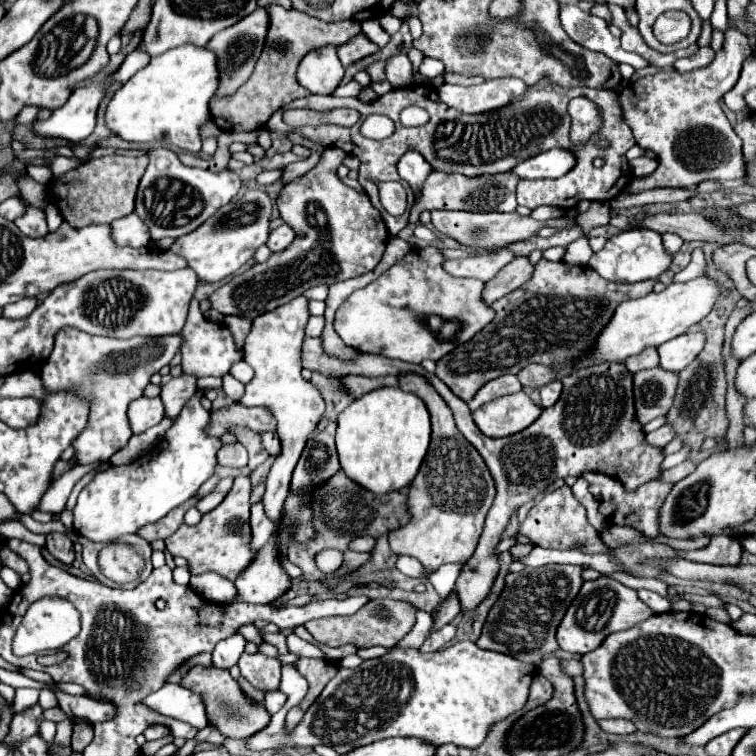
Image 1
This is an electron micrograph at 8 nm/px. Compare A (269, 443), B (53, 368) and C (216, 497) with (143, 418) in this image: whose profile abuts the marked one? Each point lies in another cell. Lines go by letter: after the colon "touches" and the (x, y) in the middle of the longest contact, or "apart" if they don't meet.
A: apart
B: touches (127, 413)
C: apart

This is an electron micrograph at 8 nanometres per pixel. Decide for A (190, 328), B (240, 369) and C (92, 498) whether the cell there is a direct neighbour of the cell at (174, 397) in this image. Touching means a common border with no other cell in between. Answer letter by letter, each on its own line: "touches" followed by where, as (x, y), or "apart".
A: touches (190, 374)
B: apart
C: touches (186, 402)

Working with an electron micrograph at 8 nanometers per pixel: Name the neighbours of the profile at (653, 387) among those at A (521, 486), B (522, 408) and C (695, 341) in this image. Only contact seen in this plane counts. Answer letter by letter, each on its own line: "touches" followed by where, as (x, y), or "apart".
A: touches (634, 401)
B: apart
C: touches (668, 370)

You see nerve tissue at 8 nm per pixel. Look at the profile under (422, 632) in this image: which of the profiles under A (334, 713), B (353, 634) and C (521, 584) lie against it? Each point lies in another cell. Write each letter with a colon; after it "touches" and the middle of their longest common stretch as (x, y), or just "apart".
A: touches (406, 648)
B: touches (410, 630)
C: apart

